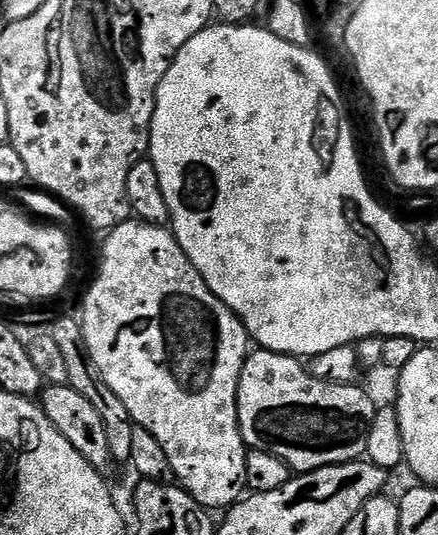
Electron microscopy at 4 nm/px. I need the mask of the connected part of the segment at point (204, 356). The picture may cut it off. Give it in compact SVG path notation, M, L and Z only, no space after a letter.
M130 221L114 227L104 236L104 239L105 244L101 247L101 264L98 265L97 276L94 277L93 284L90 285L89 292L85 295L85 308L82 309L81 315L79 314L83 337L87 341L87 349L91 353L91 357L95 361L95 369L99 369L107 389L111 389L111 393L115 393L115 397L119 397L119 401L123 401L123 405L127 405L127 413L131 413L134 424L147 429L147 433L151 433L151 437L155 437L155 441L159 441L159 445L163 445L163 453L167 453L167 461L171 461L174 480L184 487L185 492L200 507L228 509L238 502L247 491L245 485L247 448L237 420L237 390L245 358L251 354L249 330L242 325L241 319L230 307L223 305L223 301L219 301L219 297L215 297L215 293L211 293L207 281L203 281L203 277L197 272L195 265L191 265L187 253L183 253L183 249L177 244L177 238L174 237L172 230L156 227L150 223Z

